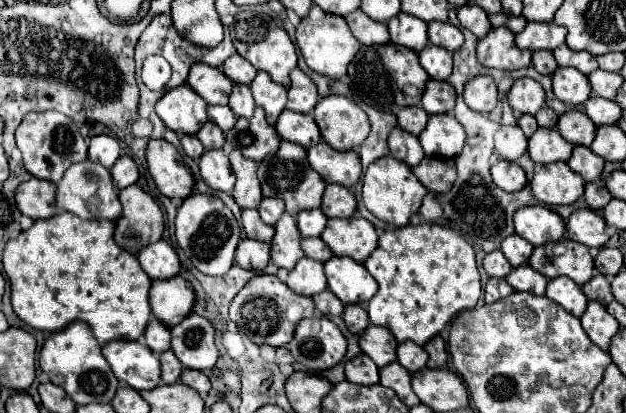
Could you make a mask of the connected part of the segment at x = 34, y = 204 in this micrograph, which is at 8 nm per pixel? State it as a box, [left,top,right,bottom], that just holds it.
[16,178,56,220]

